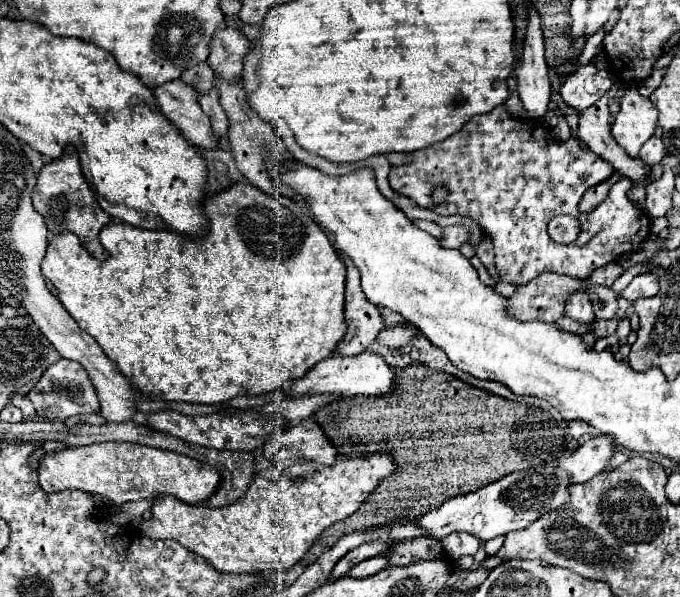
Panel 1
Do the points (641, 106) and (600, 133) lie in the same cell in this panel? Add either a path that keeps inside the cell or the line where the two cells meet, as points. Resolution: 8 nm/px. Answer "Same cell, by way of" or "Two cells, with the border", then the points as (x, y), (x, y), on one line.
Two cells, with the border (613, 119), (611, 131), (615, 141), (632, 158), (638, 159)

